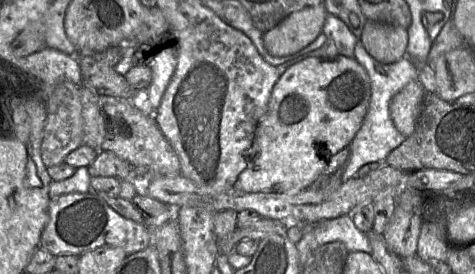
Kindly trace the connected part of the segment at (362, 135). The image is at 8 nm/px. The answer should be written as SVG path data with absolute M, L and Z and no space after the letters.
M357 42L355 45L354 58L366 70L370 81L371 93L367 113L361 127L349 145L350 154L346 163L338 169L336 173L330 176L321 176L310 188L336 190L342 183L355 177L355 174L365 164L384 162L388 154L406 139L406 137L396 129L390 117L389 105L391 99L400 90L409 82L418 78L417 65L407 56L392 64L382 64L368 53L360 42Z

